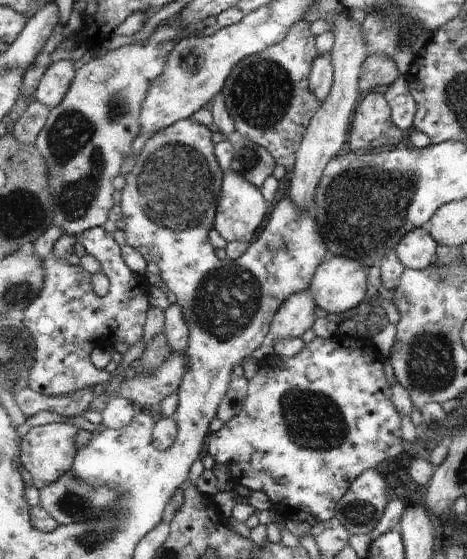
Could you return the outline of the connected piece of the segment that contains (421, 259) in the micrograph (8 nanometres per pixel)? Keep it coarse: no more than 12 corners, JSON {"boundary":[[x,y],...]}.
{"boundary":[[419,227],[405,233],[392,252],[404,269],[432,264],[436,248]]}

